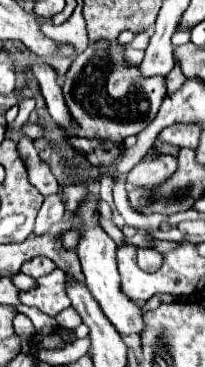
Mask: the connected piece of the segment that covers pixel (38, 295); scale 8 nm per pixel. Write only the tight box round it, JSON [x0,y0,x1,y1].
[21,269,71,317]

